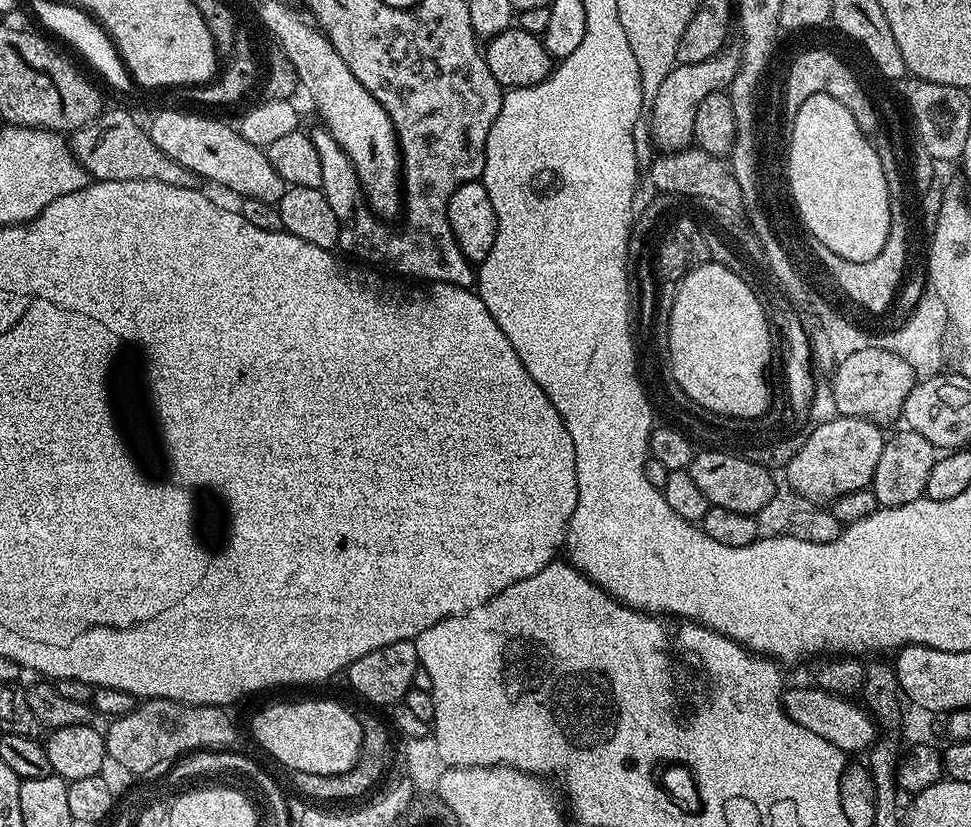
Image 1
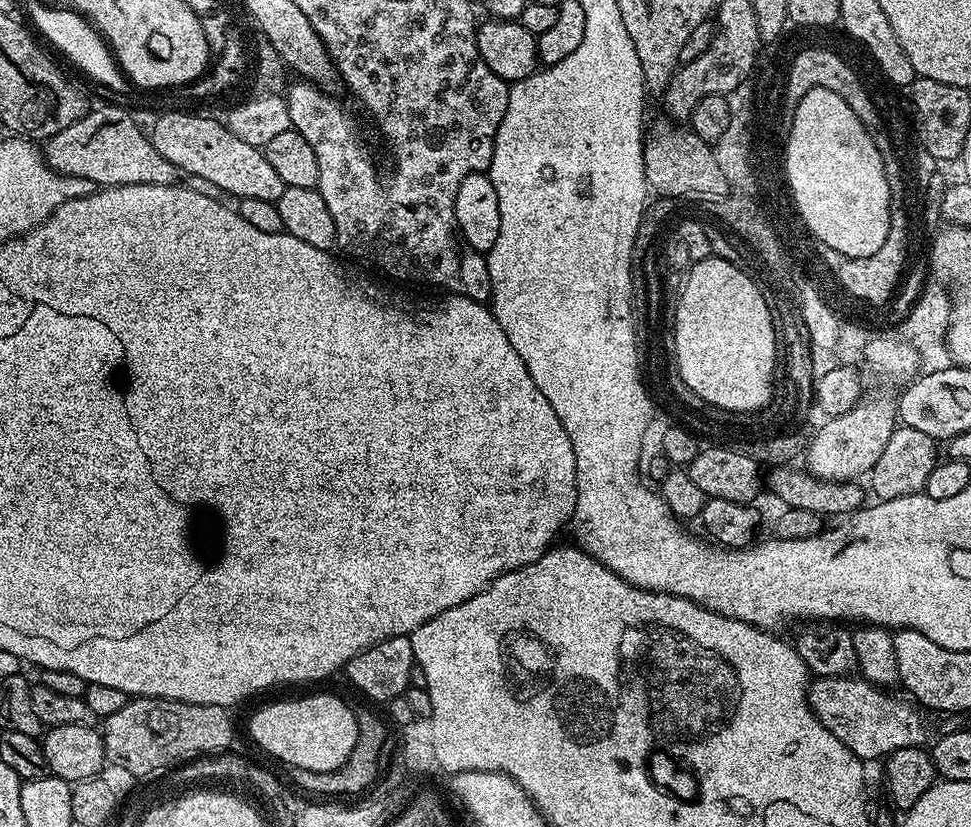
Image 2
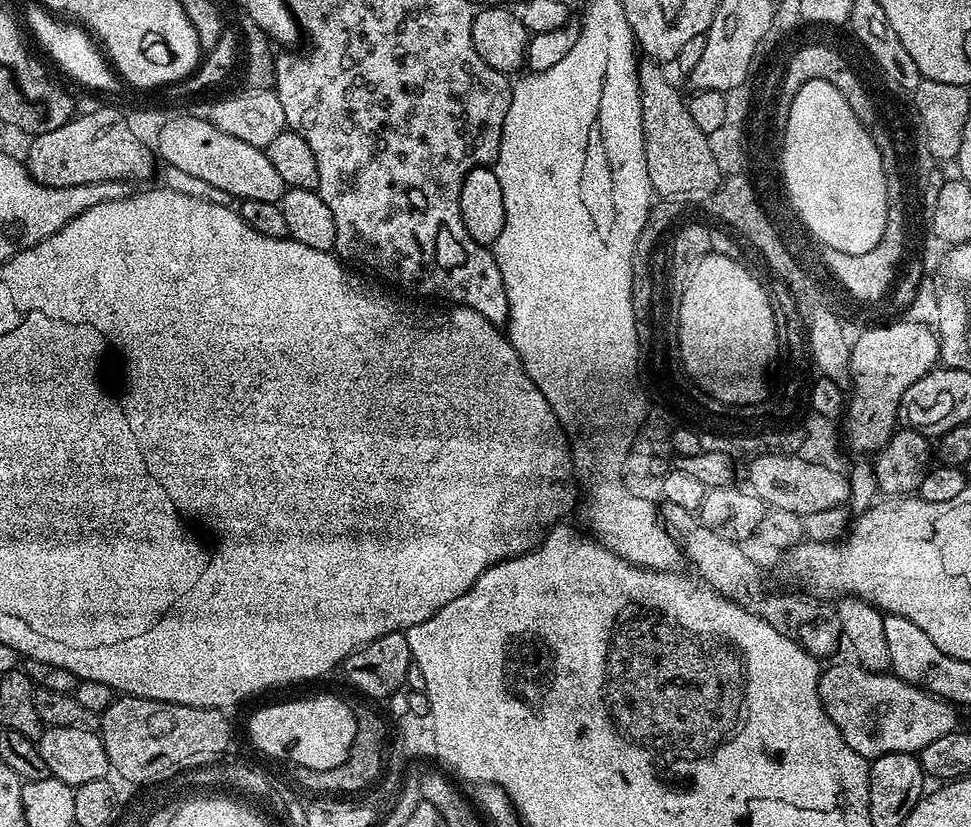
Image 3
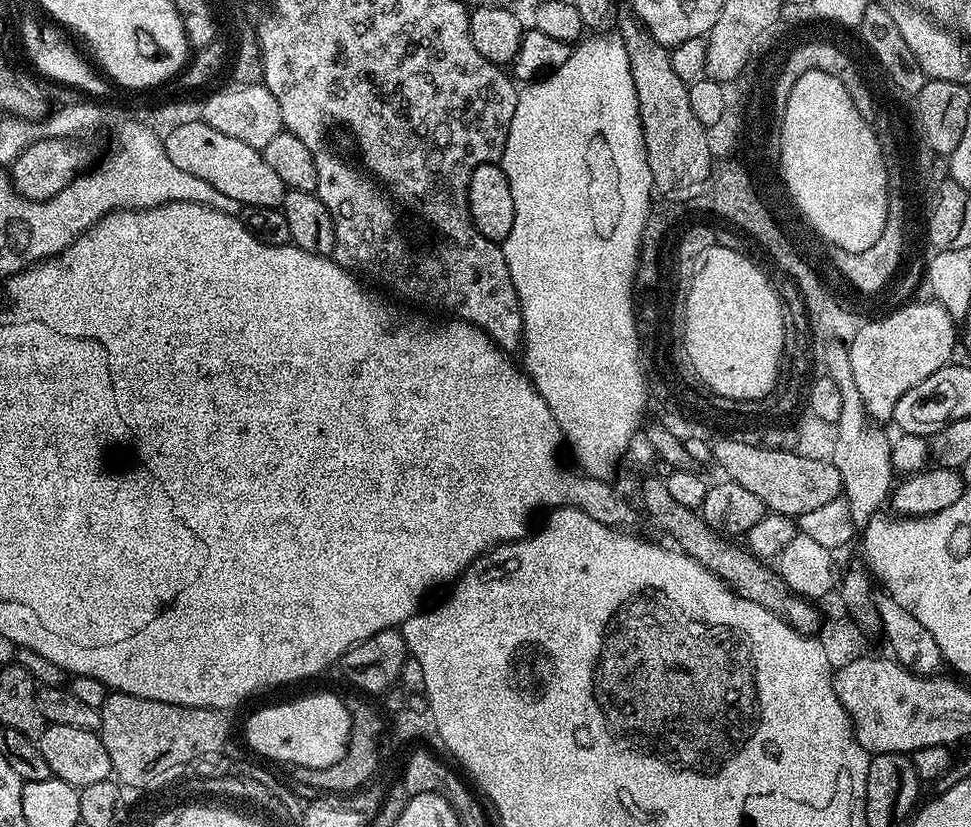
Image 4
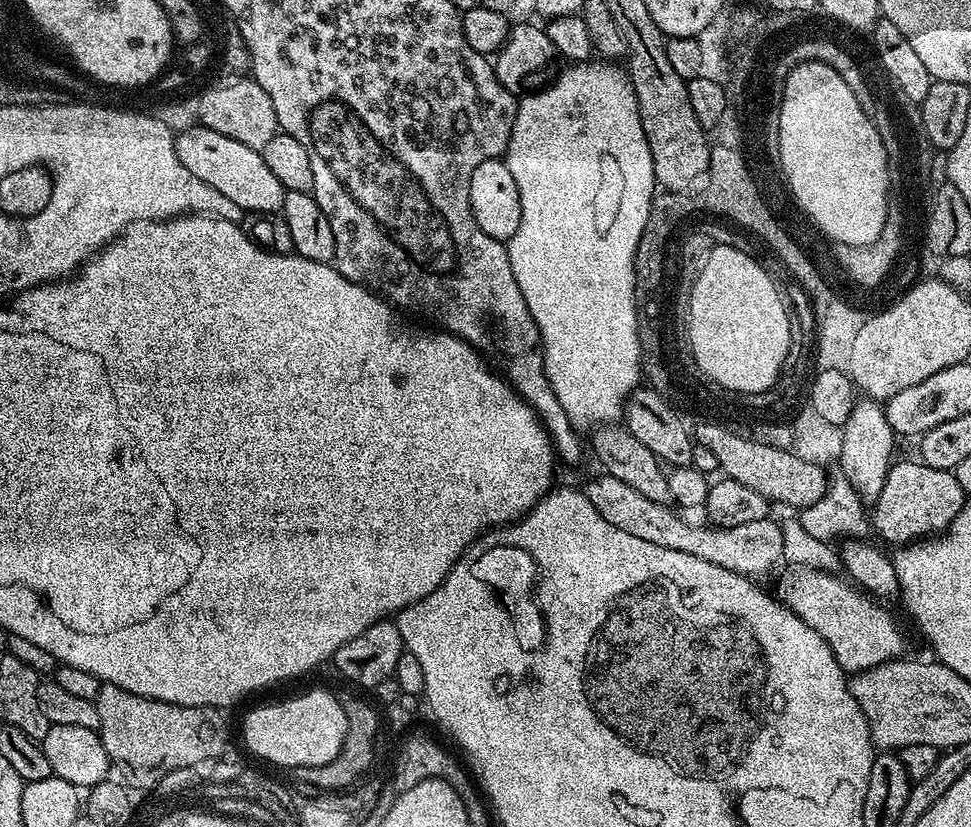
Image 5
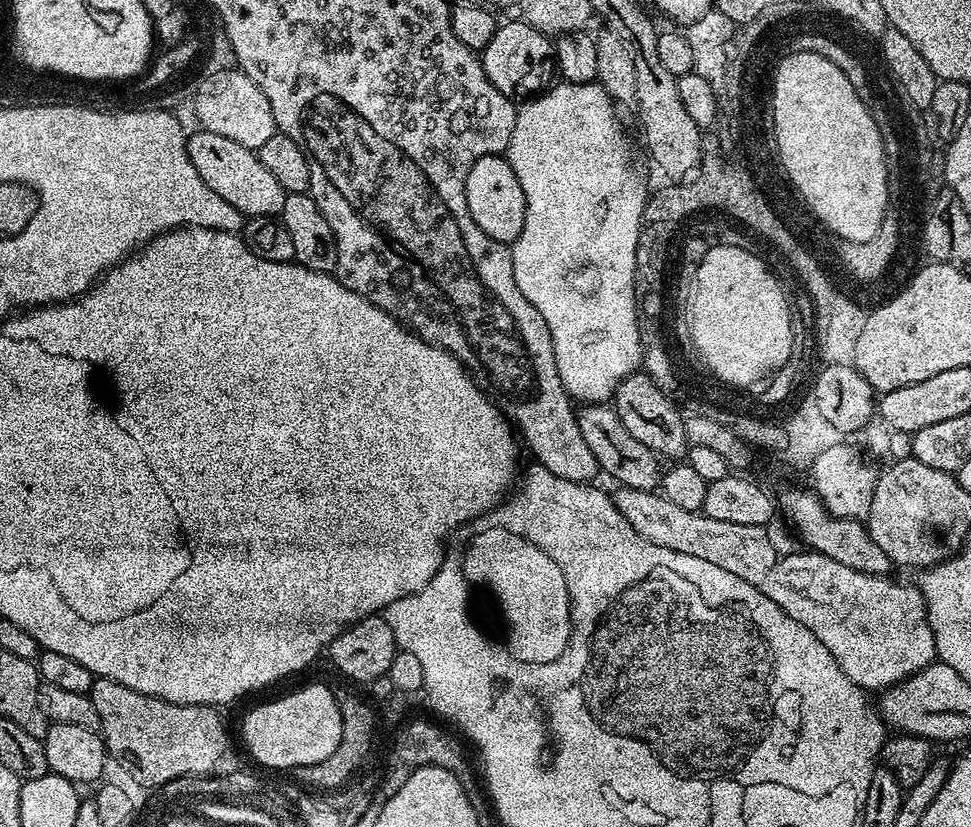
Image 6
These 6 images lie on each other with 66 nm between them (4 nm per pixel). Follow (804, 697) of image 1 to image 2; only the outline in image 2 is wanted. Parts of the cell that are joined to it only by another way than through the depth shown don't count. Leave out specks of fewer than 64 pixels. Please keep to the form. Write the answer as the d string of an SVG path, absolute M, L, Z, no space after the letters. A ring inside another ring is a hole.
M855 675L822 676L813 679L808 686L808 707L859 760L871 762L881 756L887 758L902 747L923 745L924 720L921 709L907 699L891 696L891 691L876 687L869 680Z

